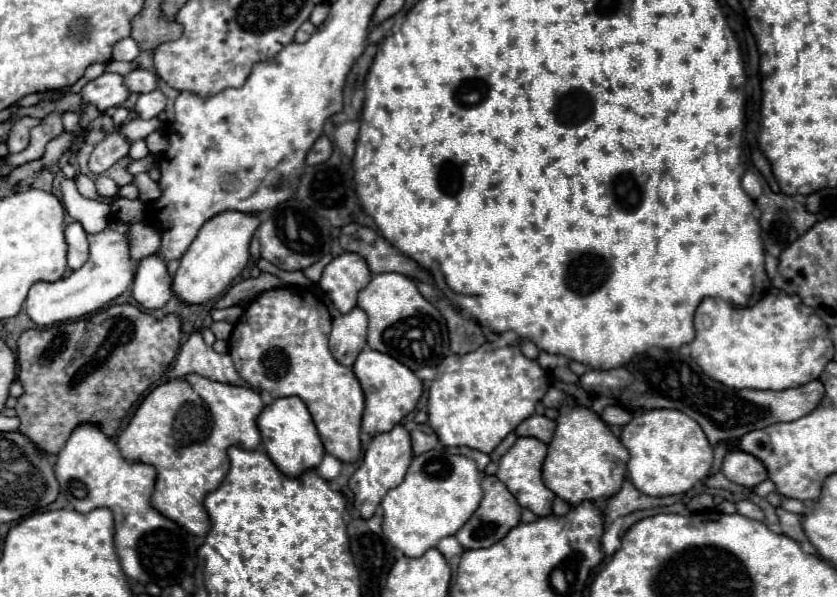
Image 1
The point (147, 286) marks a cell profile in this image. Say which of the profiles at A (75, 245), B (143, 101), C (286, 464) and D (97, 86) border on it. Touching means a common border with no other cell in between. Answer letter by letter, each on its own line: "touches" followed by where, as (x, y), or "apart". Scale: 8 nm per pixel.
A: apart
B: apart
C: apart
D: apart

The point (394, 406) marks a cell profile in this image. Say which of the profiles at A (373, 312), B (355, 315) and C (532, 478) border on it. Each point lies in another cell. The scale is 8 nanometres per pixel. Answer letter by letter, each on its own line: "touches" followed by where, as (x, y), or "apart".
A: touches (391, 356)
B: touches (358, 354)
C: apart

